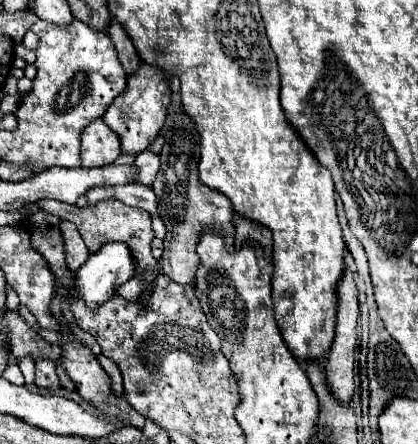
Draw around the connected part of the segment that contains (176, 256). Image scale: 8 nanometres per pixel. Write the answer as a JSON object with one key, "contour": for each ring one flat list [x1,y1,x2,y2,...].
{"contour":[[176,114,174,130,166,134,166,144,162,150,162,170,158,172,152,190,158,198,158,214,166,226,164,238,164,254,160,258,162,274,172,282,190,286,196,282,198,270,198,238,210,230,212,234,222,234,226,238,226,246,234,242,234,226,232,226,232,208,230,200,226,200,220,192,204,186,198,180,198,162,200,162,200,134,194,130,194,122,188,114]]}

